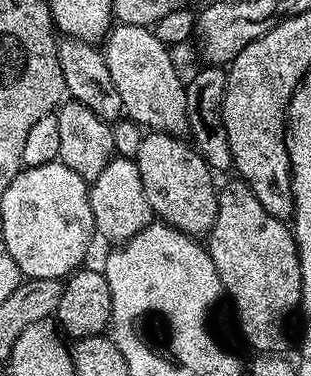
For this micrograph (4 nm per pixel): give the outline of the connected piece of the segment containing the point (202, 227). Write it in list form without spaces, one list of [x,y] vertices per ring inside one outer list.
[[[145,131],[141,145],[135,156],[138,174],[142,174],[142,190],[146,190],[146,202],[150,202],[153,213],[163,223],[181,228],[189,236],[203,237],[214,226],[218,214],[218,184],[215,184],[214,173],[208,164],[187,139],[171,136],[168,132]]]

